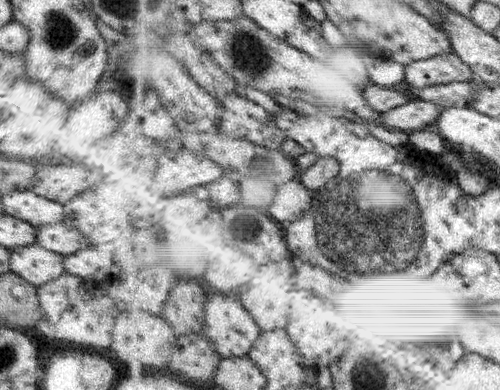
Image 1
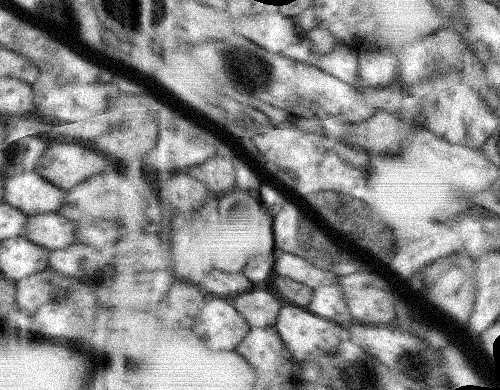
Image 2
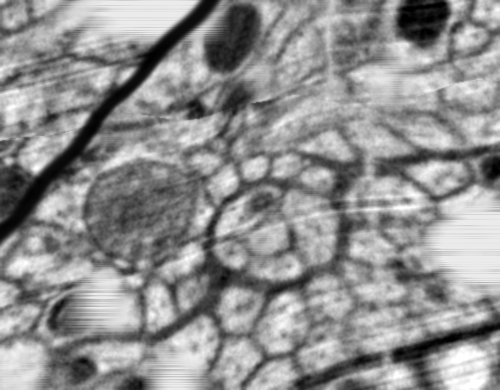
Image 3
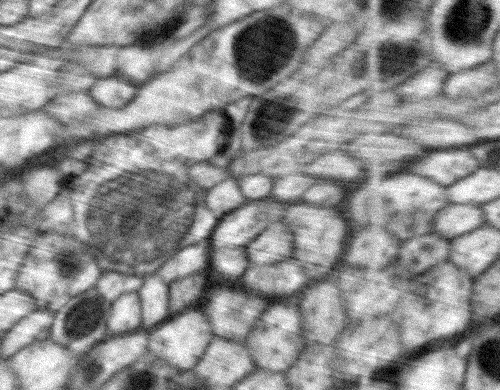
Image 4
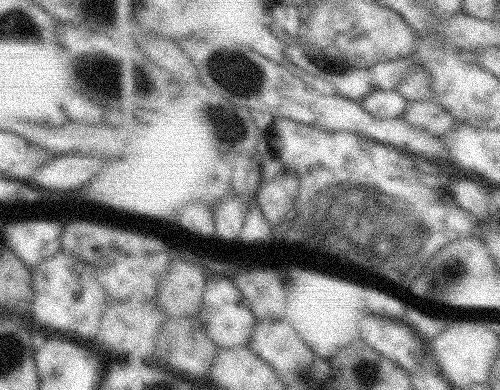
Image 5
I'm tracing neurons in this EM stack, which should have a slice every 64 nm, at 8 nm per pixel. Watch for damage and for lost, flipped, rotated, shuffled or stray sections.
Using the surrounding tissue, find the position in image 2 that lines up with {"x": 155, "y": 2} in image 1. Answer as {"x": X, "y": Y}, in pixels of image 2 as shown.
{"x": 158, "y": 17}

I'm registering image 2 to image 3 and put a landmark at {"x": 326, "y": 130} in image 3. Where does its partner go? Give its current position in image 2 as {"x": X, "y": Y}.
{"x": 174, "y": 136}

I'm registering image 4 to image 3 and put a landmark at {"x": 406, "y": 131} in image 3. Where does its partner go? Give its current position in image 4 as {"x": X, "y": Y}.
{"x": 411, "y": 133}

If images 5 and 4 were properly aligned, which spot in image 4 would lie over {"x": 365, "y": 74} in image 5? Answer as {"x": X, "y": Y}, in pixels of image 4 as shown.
{"x": 127, "y": 53}

